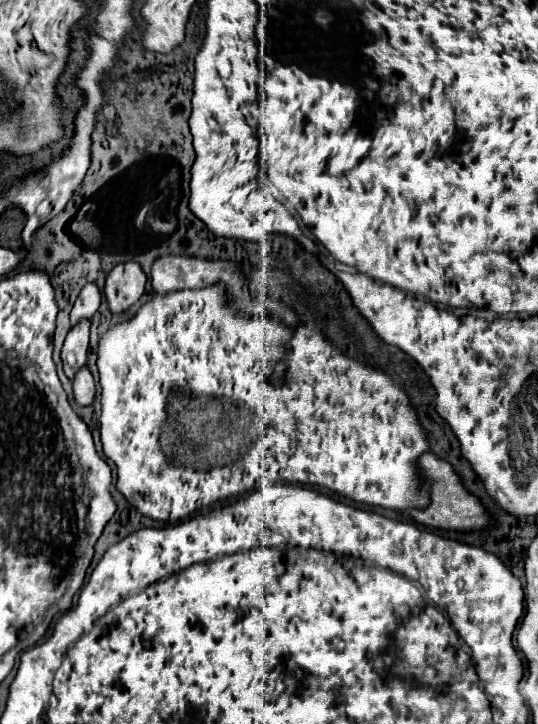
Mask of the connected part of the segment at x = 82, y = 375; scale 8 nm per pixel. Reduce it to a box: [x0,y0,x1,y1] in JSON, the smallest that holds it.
[72,366,96,406]

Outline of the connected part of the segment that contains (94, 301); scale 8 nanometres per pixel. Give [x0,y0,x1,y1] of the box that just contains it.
[70,282,102,324]

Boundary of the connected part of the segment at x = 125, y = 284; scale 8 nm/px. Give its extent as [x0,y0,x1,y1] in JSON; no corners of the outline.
[106,262,146,312]

